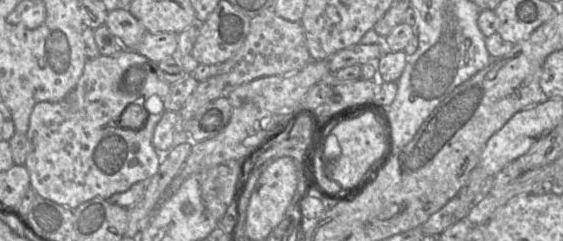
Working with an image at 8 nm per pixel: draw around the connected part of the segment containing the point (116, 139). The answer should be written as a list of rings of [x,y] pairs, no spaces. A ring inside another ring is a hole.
[[[123,49],[121,52],[115,55],[104,56],[100,54],[96,58],[87,59],[82,75],[80,76],[76,86],[70,93],[68,93],[68,95],[66,95],[59,102],[51,103],[44,101],[34,105],[30,115],[29,128],[26,133],[29,142],[29,151],[24,163],[24,166],[29,173],[31,188],[34,189],[40,197],[51,200],[69,209],[76,209],[79,205],[91,200],[92,198],[100,197],[103,199],[108,199],[113,194],[128,190],[133,184],[137,182],[147,182],[158,171],[160,162],[162,160],[163,154],[155,149],[152,140],[157,123],[162,118],[164,113],[169,111],[169,92],[170,84],[161,79],[158,63],[153,62],[152,60],[134,50]],[[153,95],[158,96],[161,99],[163,103],[162,111],[156,114],[149,114],[145,125],[141,129],[133,130],[122,127],[121,115],[126,107],[132,103],[143,106],[146,100]]]

